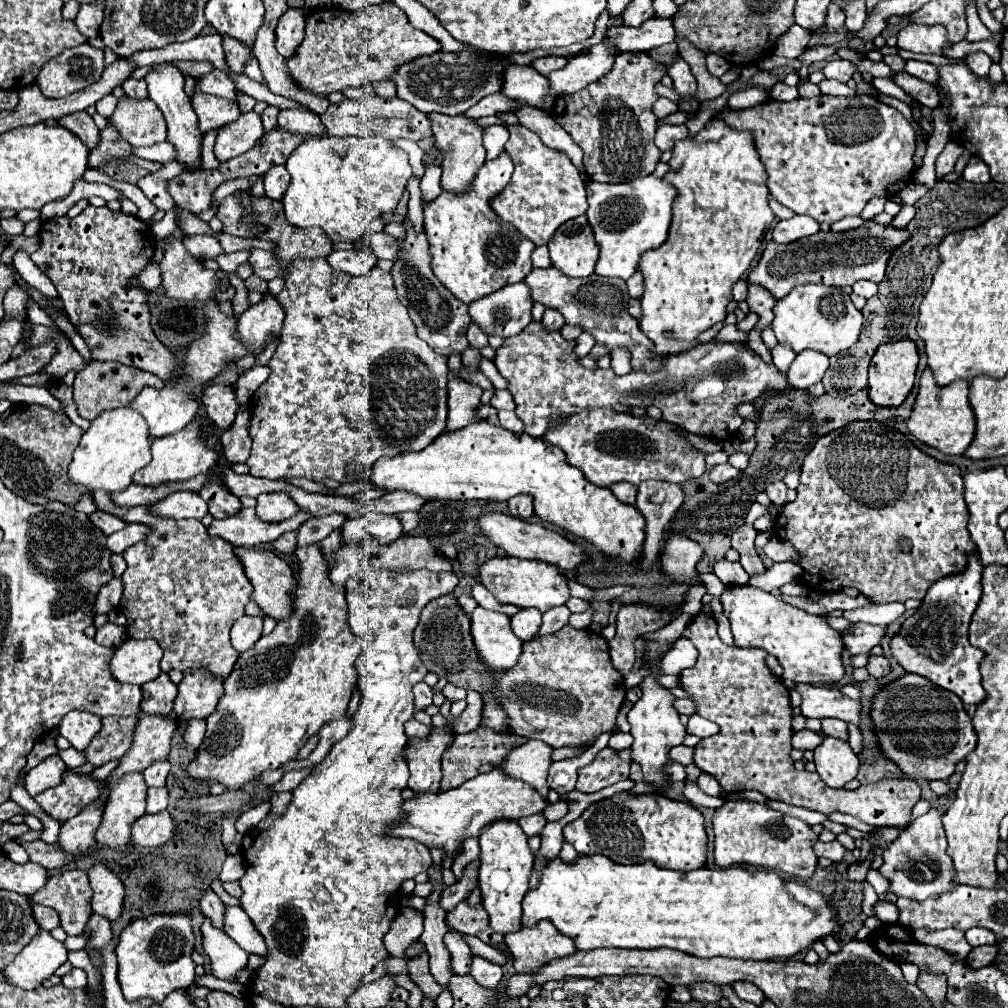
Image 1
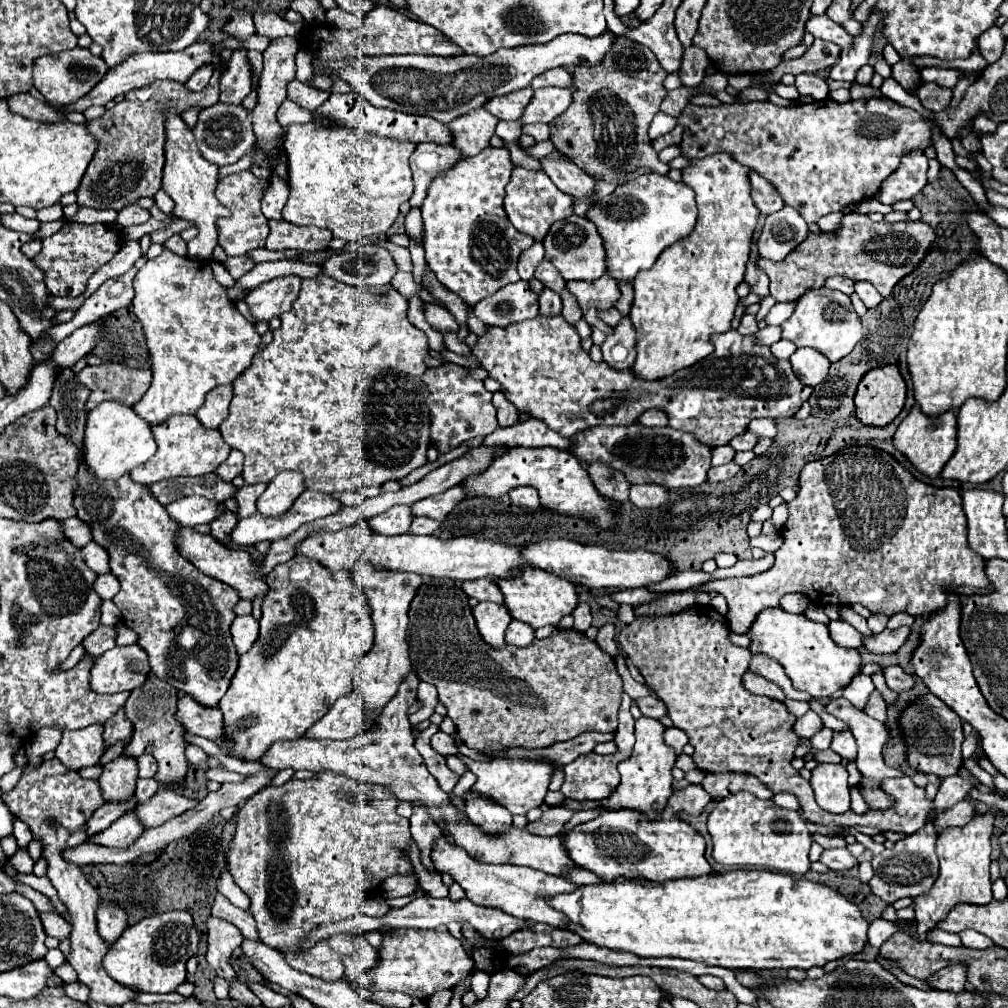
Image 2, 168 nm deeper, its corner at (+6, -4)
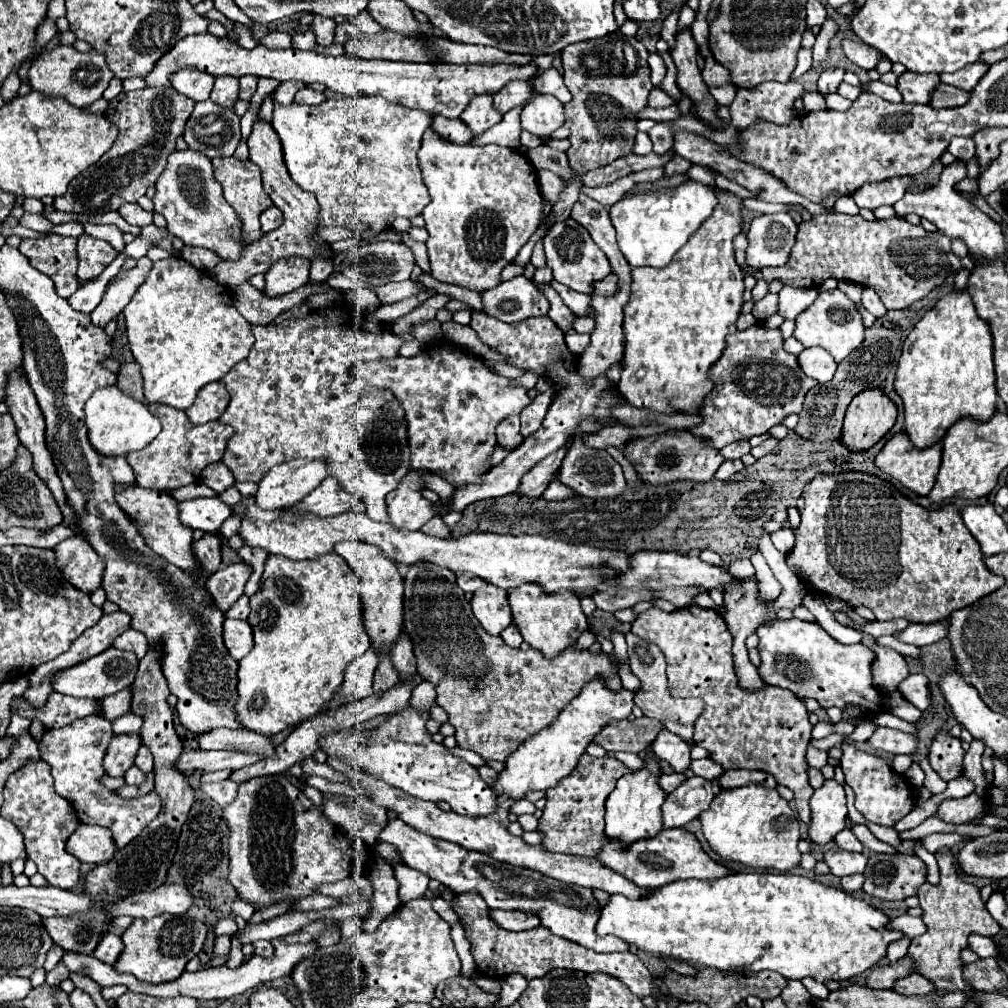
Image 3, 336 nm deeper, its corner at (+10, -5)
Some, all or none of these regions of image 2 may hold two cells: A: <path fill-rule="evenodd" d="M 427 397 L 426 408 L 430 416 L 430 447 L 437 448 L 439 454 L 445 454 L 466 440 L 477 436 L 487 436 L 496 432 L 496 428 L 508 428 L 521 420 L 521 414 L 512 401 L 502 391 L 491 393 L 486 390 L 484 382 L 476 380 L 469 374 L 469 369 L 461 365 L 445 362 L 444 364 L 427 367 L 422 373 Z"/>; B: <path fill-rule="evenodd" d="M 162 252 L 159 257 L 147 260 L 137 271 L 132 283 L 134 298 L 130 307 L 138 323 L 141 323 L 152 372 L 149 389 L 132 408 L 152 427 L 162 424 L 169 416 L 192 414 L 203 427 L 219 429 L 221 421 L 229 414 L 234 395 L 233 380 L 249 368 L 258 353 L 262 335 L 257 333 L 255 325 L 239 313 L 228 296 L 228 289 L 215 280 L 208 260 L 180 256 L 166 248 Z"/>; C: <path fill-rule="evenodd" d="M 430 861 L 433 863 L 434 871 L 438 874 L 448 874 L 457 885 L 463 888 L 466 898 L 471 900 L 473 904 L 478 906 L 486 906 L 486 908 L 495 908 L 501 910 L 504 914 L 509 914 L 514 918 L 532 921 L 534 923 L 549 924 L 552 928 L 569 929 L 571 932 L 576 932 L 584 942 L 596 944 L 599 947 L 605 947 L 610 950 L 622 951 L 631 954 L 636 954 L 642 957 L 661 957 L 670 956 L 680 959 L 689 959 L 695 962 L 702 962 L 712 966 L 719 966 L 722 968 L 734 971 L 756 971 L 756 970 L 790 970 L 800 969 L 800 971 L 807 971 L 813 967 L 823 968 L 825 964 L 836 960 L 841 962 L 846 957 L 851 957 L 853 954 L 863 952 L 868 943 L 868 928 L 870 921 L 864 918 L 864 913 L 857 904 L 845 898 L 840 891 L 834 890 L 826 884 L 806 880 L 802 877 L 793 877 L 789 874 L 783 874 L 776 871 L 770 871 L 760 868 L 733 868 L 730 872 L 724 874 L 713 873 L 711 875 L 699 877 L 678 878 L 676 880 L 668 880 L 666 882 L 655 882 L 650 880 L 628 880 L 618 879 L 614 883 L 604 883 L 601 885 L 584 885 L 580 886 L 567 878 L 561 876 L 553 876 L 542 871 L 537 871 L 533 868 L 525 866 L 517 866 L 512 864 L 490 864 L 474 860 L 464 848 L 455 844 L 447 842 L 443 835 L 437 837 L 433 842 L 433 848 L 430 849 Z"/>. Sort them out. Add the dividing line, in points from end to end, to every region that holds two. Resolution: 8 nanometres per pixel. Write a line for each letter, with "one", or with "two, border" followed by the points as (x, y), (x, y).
A: two, border (493, 394), (491, 402), (495, 408), (498, 426)
B: two, border (231, 384), (216, 385), (204, 397), (202, 404), (194, 415)
C: two, border (580, 886), (570, 892), (558, 893), (547, 901), (569, 921), (569, 928)

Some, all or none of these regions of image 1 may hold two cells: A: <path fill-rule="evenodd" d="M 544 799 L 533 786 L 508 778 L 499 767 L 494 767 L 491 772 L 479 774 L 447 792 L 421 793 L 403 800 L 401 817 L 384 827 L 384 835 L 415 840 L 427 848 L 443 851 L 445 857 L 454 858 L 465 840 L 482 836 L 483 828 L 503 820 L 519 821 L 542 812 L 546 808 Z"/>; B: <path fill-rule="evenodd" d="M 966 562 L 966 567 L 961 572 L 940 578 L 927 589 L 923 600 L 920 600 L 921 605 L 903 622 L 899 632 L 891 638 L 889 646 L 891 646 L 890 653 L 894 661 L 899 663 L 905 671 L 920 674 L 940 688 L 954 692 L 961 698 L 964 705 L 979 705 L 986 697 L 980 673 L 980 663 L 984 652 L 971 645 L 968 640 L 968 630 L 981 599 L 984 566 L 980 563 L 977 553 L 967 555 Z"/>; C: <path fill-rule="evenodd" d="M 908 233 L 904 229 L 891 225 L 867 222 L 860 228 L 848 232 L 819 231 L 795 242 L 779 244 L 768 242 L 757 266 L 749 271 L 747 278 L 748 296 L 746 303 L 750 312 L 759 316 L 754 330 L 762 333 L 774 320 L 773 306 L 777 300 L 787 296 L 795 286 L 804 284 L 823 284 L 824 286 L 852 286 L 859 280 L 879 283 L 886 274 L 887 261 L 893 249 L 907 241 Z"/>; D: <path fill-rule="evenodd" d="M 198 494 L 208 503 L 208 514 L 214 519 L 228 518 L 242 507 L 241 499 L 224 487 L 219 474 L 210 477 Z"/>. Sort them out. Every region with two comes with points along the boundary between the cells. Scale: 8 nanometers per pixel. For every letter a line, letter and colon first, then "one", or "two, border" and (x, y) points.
A: one
B: one
C: two, border (749, 286), (762, 287), (776, 300)
D: one

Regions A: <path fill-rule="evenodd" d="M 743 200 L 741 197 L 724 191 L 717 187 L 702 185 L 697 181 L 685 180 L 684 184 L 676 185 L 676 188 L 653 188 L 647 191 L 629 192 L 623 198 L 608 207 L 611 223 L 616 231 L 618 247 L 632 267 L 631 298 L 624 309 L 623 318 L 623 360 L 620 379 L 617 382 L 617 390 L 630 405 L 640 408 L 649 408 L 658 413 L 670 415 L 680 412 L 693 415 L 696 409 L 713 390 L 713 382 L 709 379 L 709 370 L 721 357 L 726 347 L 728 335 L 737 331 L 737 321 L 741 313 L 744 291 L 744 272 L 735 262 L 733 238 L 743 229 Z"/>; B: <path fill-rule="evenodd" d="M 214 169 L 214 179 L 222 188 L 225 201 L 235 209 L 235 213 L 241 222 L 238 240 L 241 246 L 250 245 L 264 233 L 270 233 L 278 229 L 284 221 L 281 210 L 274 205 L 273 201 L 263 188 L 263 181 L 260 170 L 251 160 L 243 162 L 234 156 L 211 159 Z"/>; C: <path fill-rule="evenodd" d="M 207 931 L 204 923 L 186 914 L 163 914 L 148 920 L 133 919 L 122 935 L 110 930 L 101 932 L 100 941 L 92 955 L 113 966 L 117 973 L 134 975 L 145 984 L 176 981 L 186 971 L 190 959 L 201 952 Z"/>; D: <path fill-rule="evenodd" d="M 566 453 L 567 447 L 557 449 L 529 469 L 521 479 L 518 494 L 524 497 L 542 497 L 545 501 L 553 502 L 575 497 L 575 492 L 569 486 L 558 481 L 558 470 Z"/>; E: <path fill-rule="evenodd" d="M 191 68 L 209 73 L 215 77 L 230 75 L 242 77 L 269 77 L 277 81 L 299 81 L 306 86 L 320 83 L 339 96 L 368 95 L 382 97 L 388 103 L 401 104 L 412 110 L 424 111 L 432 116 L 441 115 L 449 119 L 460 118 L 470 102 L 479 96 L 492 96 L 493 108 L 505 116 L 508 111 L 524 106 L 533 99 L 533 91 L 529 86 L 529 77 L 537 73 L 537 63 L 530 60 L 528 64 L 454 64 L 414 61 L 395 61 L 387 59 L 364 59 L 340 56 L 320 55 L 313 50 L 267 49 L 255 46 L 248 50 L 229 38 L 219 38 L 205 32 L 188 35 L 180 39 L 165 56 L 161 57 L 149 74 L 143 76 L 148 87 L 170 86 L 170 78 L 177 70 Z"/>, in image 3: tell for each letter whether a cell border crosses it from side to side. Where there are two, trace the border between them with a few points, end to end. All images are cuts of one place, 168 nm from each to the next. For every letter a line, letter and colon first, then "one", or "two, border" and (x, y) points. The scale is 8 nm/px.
A: two, border (710, 187), (717, 200), (715, 207), (671, 260), (660, 267), (640, 265), (632, 268)
B: two, border (273, 204), (259, 216), (259, 225), (263, 233)
C: two, border (121, 935), (120, 939), (123, 947), (113, 965)
D: two, border (557, 473), (551, 477), (541, 493), (542, 496)
E: two, border (525, 82), (523, 80), (511, 80), (492, 96)

